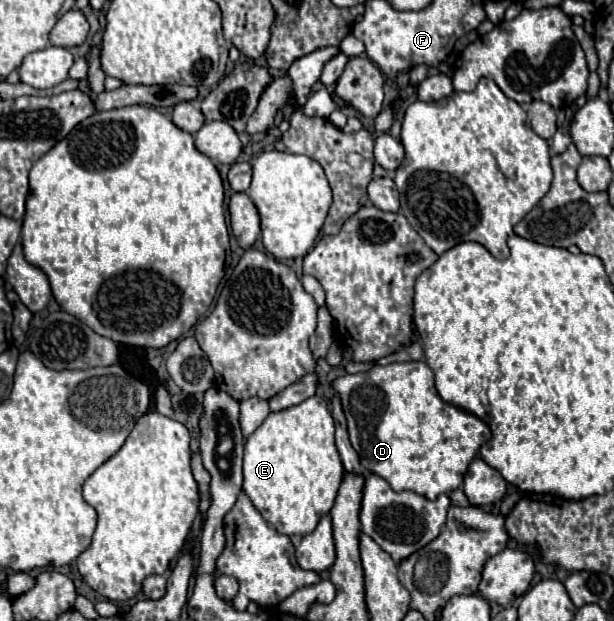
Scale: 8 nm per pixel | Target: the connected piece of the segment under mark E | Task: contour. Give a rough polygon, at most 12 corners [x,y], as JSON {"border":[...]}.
{"border":[[314,395],[246,439],[244,493],[282,535],[330,513],[344,467]]}

